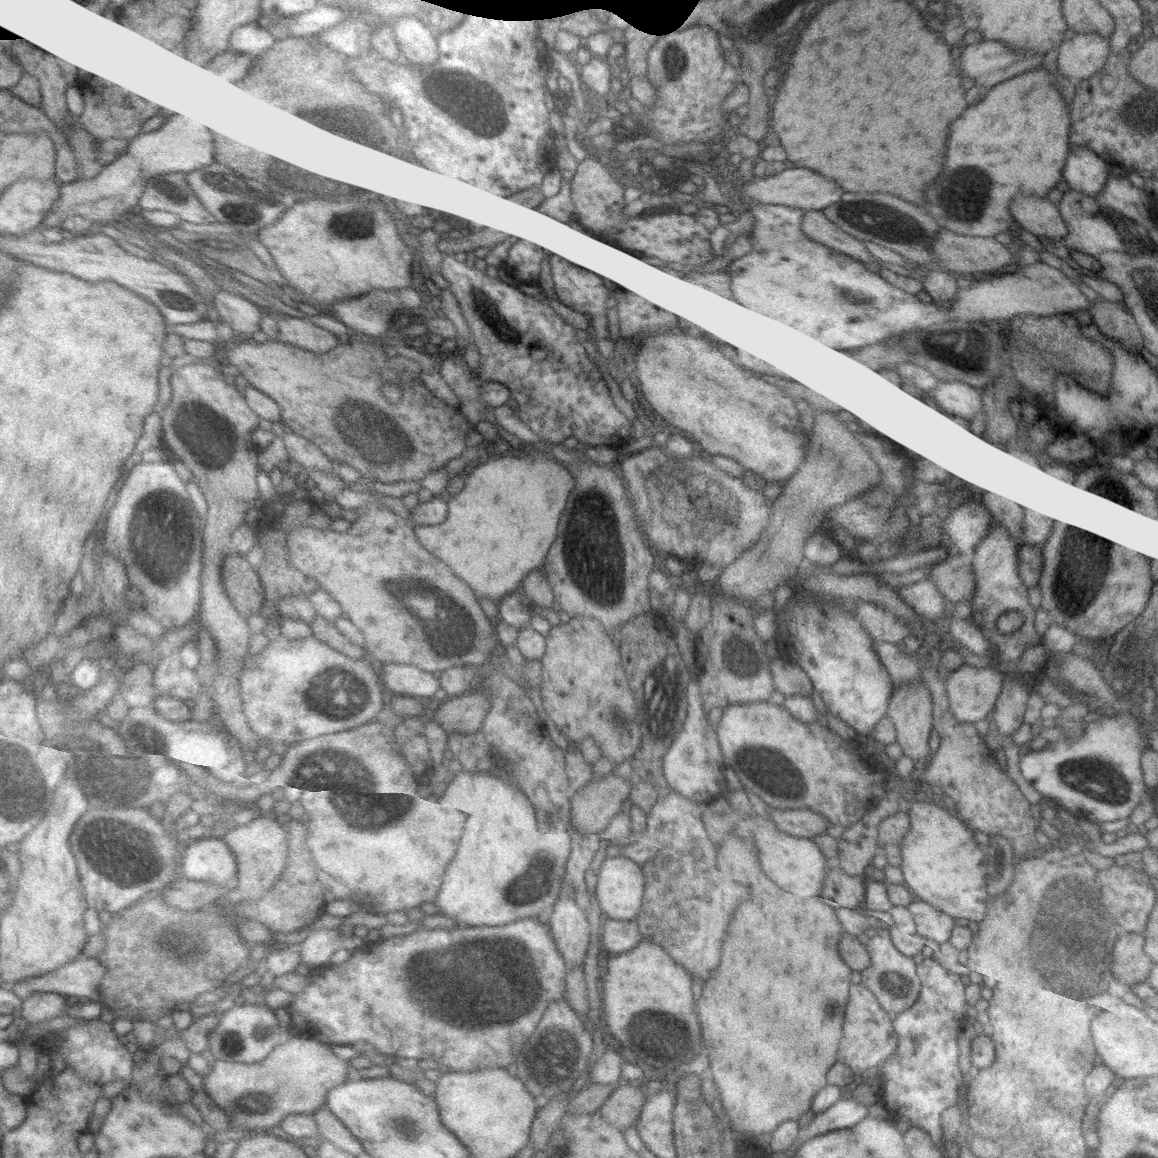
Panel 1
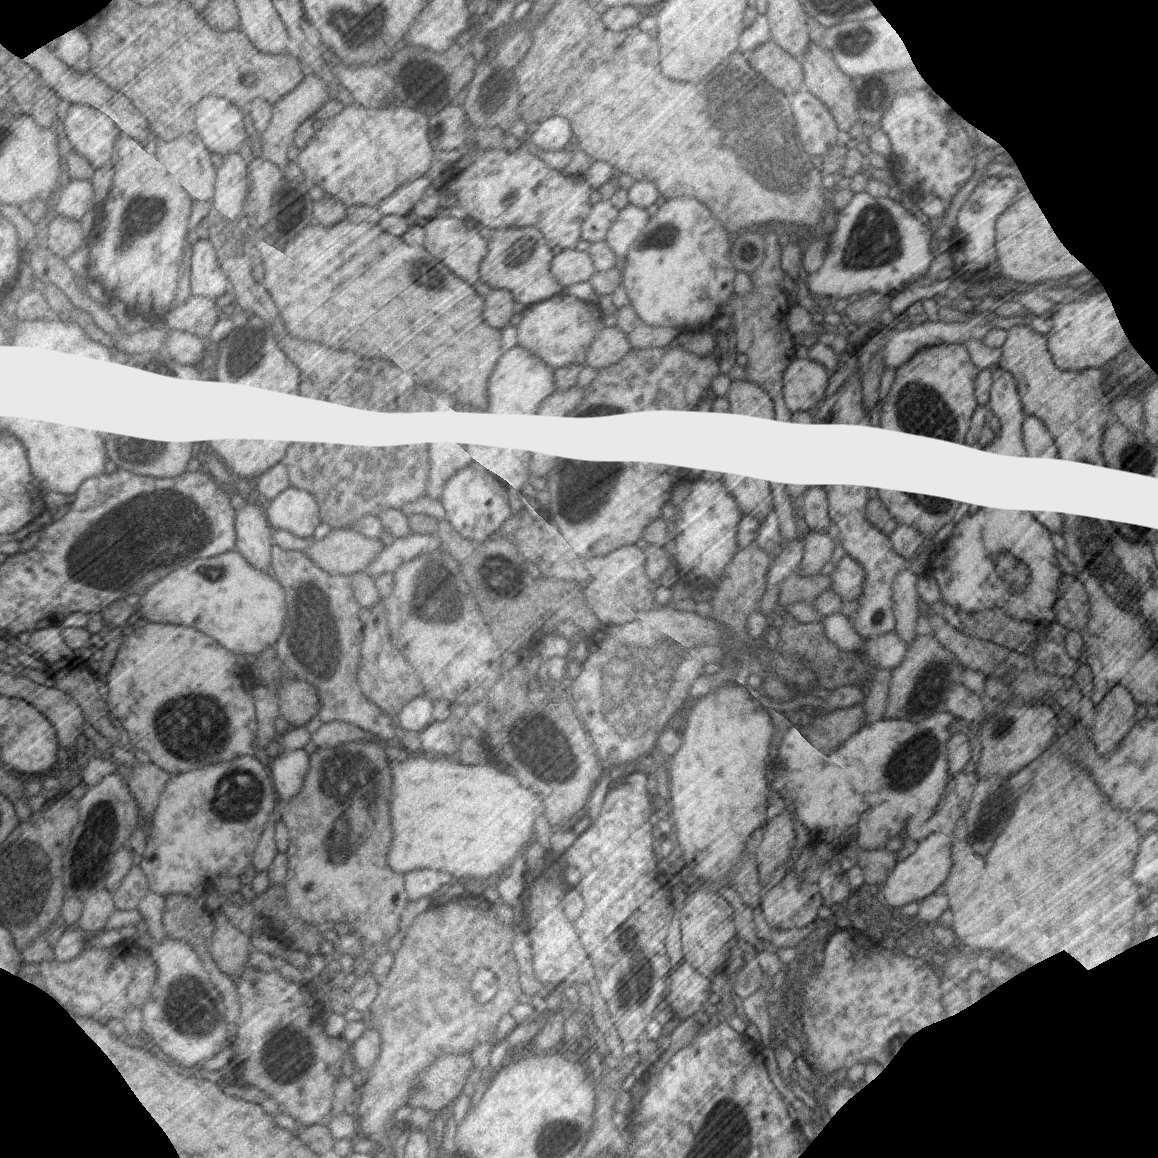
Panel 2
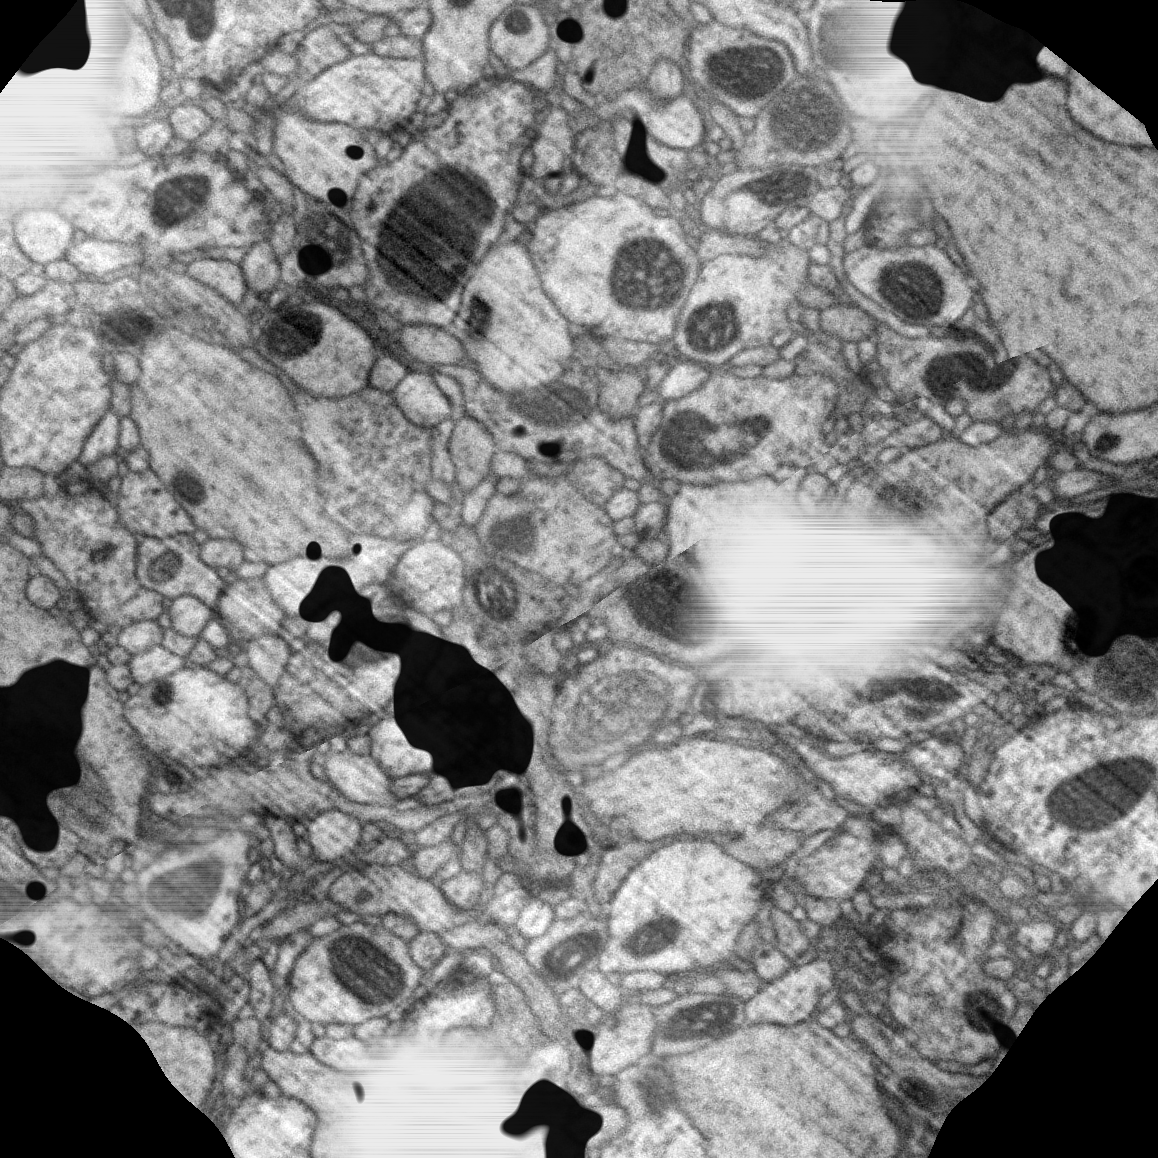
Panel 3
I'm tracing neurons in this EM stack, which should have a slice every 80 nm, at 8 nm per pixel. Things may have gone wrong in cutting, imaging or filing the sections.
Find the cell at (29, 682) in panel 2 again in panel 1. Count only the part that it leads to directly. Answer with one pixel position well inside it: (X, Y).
(263, 844)

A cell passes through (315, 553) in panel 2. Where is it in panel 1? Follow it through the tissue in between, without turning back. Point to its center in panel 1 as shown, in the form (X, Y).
(591, 810)

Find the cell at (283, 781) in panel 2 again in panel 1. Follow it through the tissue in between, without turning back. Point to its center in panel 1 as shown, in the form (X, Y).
(406, 680)

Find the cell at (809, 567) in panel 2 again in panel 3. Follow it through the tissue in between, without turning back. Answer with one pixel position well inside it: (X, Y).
(428, 861)

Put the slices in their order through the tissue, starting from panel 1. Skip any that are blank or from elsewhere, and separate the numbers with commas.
1, 3, 2

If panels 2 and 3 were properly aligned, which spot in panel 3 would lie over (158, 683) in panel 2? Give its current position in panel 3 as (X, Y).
(605, 246)

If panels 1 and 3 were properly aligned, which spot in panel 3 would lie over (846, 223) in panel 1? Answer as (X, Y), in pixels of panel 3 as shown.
(718, 1001)

